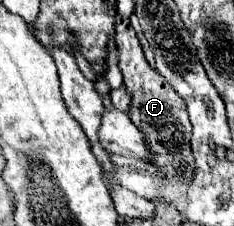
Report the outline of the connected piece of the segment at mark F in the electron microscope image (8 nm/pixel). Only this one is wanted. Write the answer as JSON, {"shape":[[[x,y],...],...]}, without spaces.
{"shape":[[[115,28],[115,40],[119,48],[119,70],[123,74],[123,86],[127,88],[131,96],[131,104],[127,110],[127,116],[133,124],[141,130],[147,150],[149,150],[149,164],[159,170],[157,178],[169,180],[175,178],[181,184],[193,182],[193,152],[191,152],[191,122],[187,116],[187,106],[183,98],[165,82],[165,78],[151,68],[151,64],[145,60],[143,48],[139,44],[139,38],[133,28]]]}

